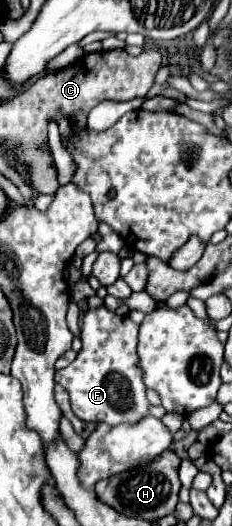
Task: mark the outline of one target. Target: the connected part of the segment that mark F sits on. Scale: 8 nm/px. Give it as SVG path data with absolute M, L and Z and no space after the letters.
M106 305L88 309L82 319L82 351L66 369L56 371L60 383L72 399L72 411L86 423L136 423L148 413L146 387L136 367L138 325L128 315L108 311Z

